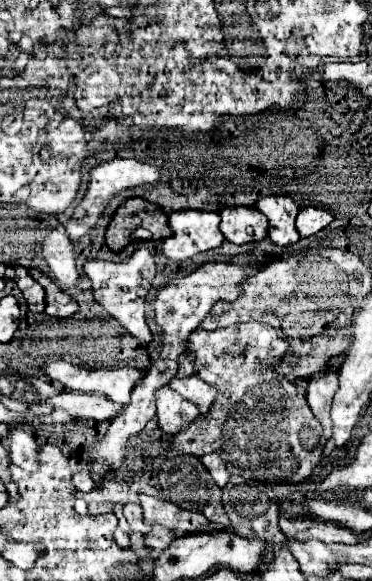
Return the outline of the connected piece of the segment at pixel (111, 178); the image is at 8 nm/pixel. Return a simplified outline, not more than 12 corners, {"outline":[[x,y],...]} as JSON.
{"outline":[[109,160],[91,172],[85,198],[67,222],[83,238],[127,188],[155,186],[161,170],[137,160]]}

